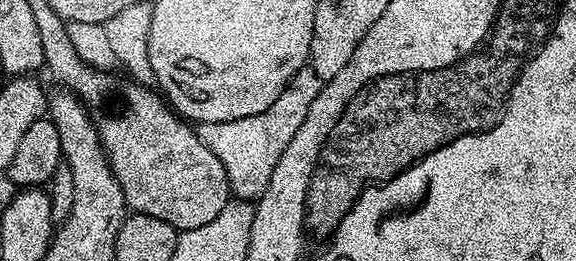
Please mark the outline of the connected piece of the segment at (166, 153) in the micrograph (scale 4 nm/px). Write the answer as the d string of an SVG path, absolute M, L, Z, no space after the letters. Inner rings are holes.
M45 44L43 50L45 51L44 67L46 69L50 68L53 71L54 78L61 83L58 85L64 86L74 96L81 99L85 109L88 110L89 117L93 119L93 125L99 134L101 149L105 151L105 156L109 159L111 170L123 190L126 205L133 212L151 214L151 218L163 218L163 222L167 222L170 226L176 228L178 233L183 233L187 230L195 230L195 226L207 226L207 222L214 220L218 216L219 210L223 210L223 206L227 206L227 202L231 199L231 193L229 183L227 182L227 174L223 170L223 162L219 162L219 158L215 158L215 154L211 154L211 150L207 150L207 146L203 146L196 127L190 121L178 116L176 111L152 87L144 88L143 85L137 84L136 81L130 79L125 74L113 76L117 74L103 68L93 68L87 62L83 62L83 58L79 58L79 54L75 54L75 46L71 46L71 44Z

